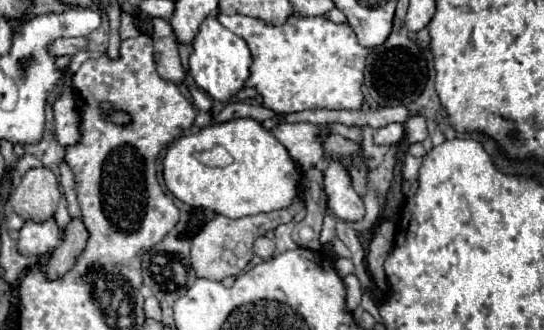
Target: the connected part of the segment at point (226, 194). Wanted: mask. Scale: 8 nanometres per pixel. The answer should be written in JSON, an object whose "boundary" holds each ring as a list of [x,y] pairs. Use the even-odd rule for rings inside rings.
{"boundary":[[[237,118],[181,136],[167,148],[163,164],[165,186],[177,200],[227,218],[255,216],[291,206],[301,180],[287,148],[253,118]],[[195,154],[199,154],[198,160]]]}

